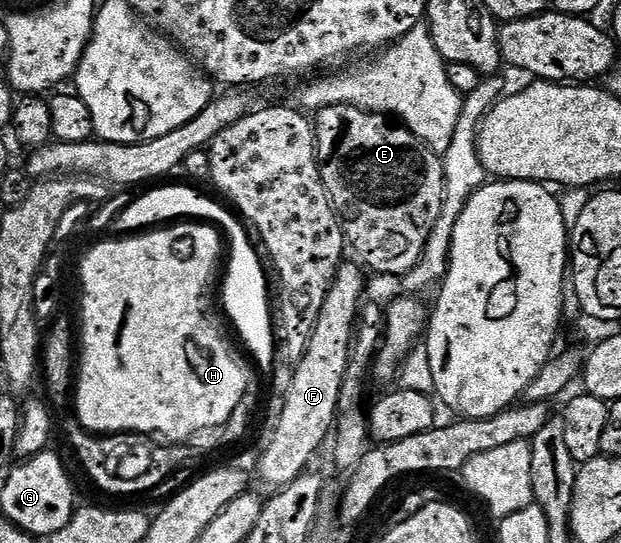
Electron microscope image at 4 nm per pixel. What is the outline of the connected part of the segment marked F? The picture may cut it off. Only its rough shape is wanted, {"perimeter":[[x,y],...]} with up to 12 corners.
{"perimeter":[[341,263],[260,476],[304,475],[336,423],[365,269]]}

